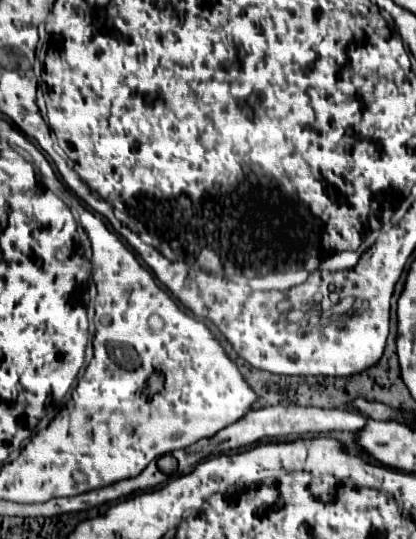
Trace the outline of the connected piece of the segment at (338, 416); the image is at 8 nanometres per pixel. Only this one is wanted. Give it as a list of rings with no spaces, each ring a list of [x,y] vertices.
[[[275,405],[275,407],[263,407],[259,411],[251,411],[245,417],[241,417],[239,421],[235,421],[233,425],[227,425],[225,429],[221,429],[219,433],[215,433],[213,437],[205,437],[193,445],[189,445],[187,449],[179,449],[173,451],[173,455],[179,461],[179,471],[185,473],[189,469],[193,469],[195,463],[199,463],[201,459],[209,457],[211,453],[223,453],[229,449],[239,449],[245,445],[253,445],[261,439],[275,439],[275,437],[287,437],[287,435],[305,435],[305,433],[329,433],[329,431],[355,431],[363,427],[361,415],[349,413],[349,411],[335,411],[335,409],[319,409],[319,407],[297,407],[297,405]]]

